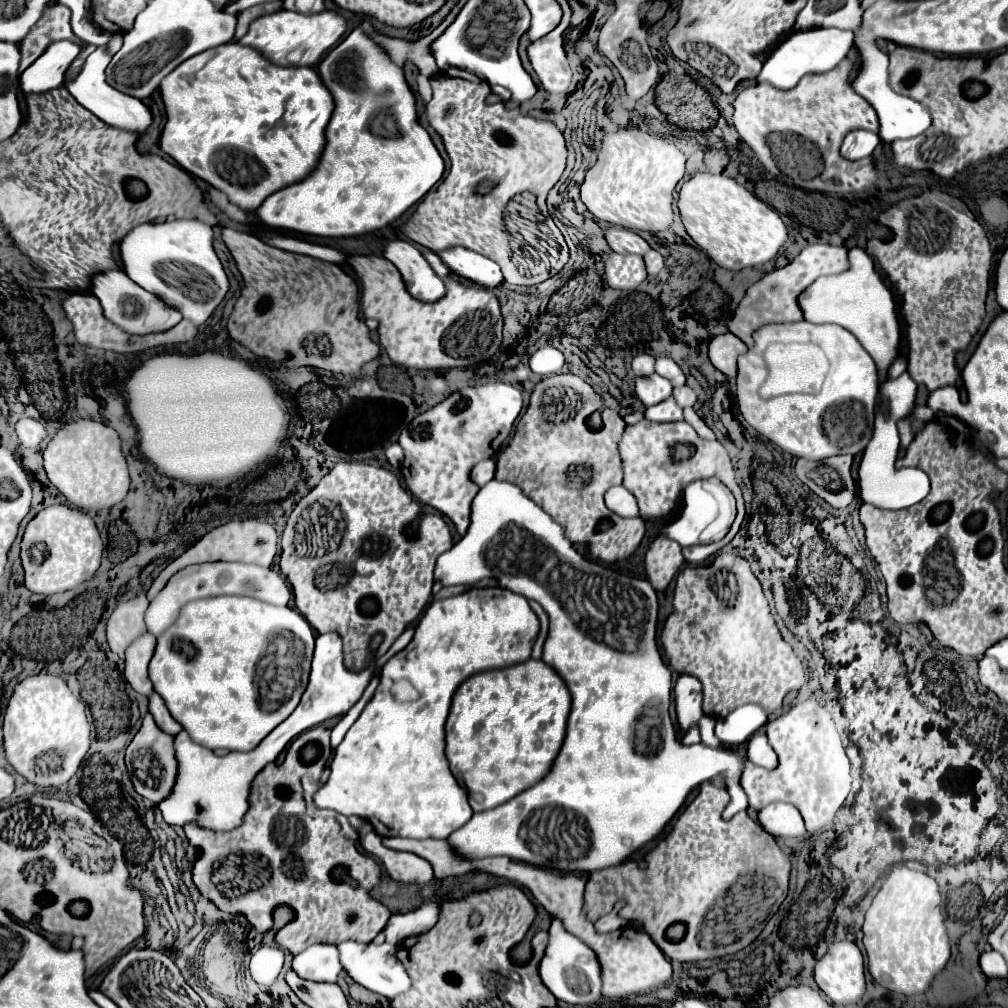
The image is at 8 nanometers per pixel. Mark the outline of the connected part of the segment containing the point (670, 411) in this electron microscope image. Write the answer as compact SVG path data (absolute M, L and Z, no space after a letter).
M668 397L666 401L660 401L658 405L648 407L644 415L646 415L648 421L658 421L658 423L680 421L682 419L682 409L676 405L676 401L672 397Z

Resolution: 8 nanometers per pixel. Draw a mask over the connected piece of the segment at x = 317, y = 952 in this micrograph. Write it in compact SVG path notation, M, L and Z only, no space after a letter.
M316 943L306 947L294 957L292 969L310 981L326 981L336 983L338 973L342 971L342 963L338 959L336 945L330 943Z

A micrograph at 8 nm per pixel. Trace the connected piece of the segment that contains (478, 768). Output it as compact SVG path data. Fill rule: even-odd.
M528 659L498 671L484 671L456 689L446 721L446 757L468 793L480 793L468 795L474 813L506 803L548 773L562 747L568 713L568 687L544 661Z

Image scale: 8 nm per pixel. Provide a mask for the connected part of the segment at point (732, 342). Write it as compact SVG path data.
M732 333L716 335L710 339L708 357L716 369L720 369L726 377L736 377L736 359L746 353L748 347Z

